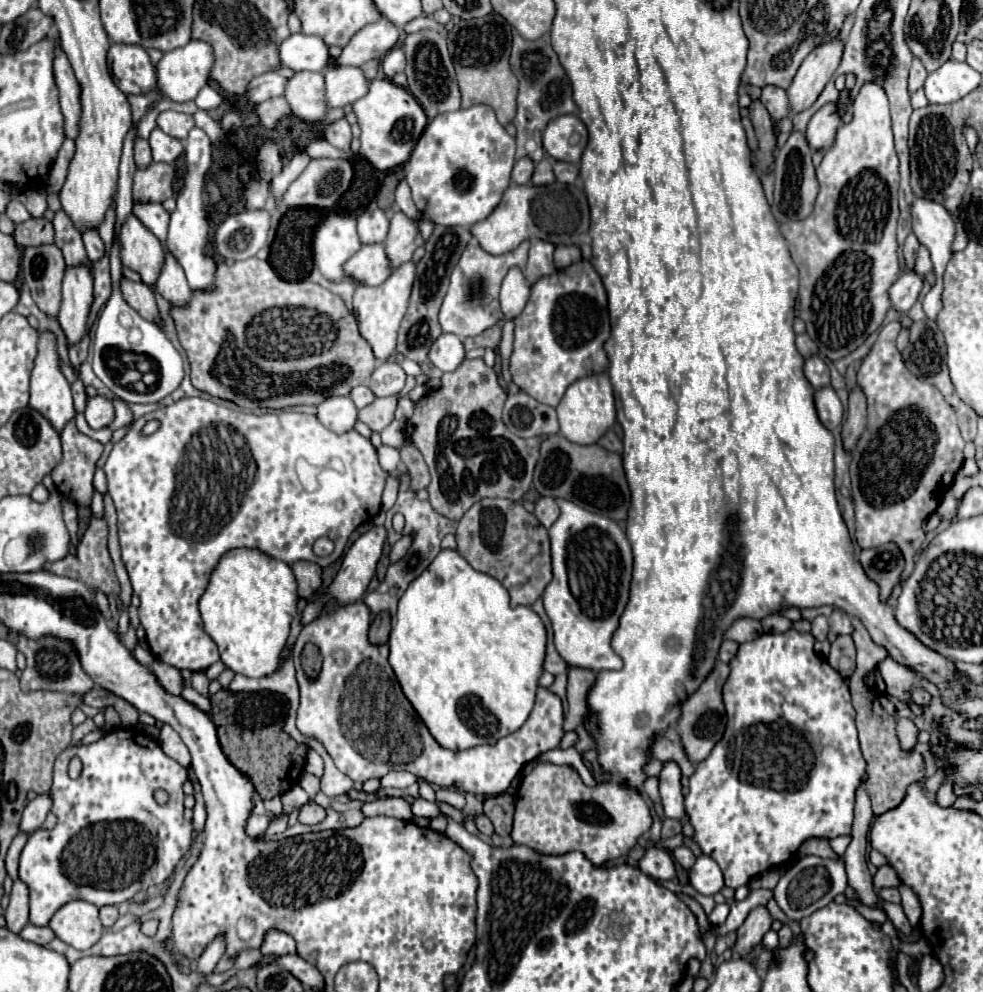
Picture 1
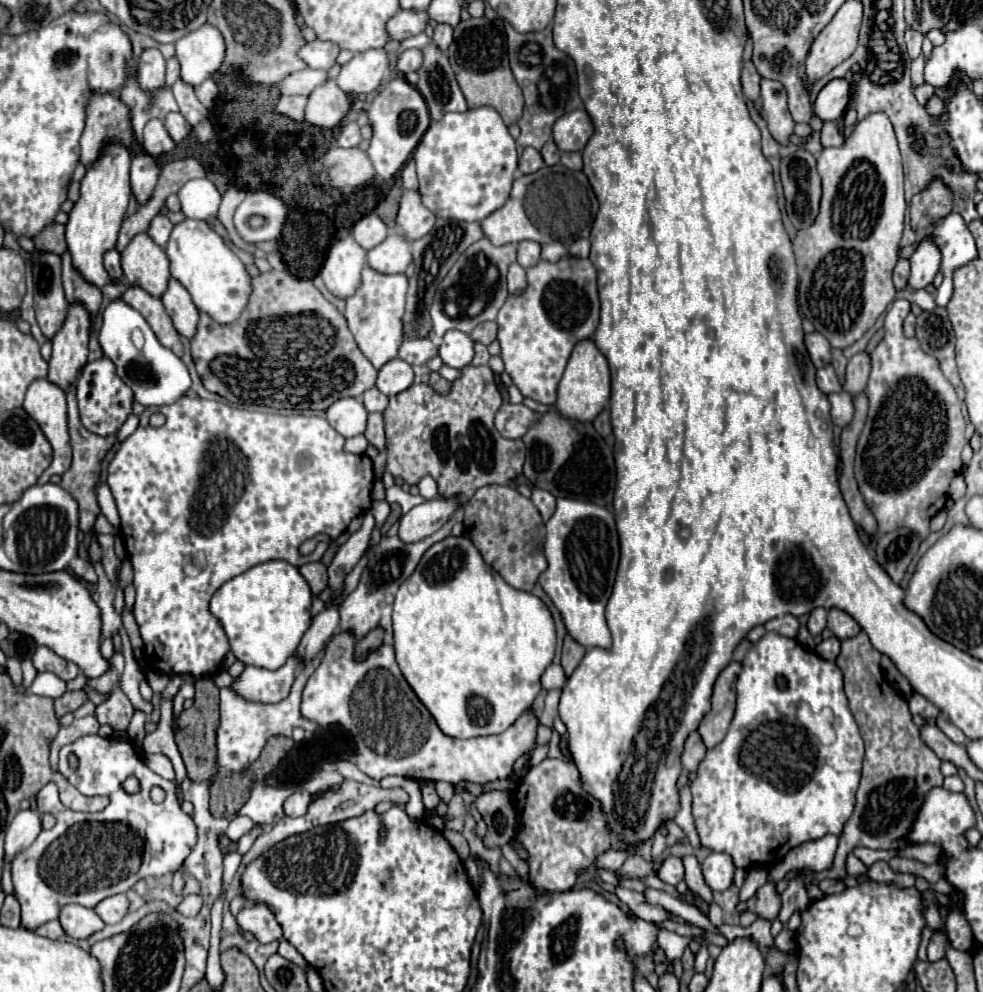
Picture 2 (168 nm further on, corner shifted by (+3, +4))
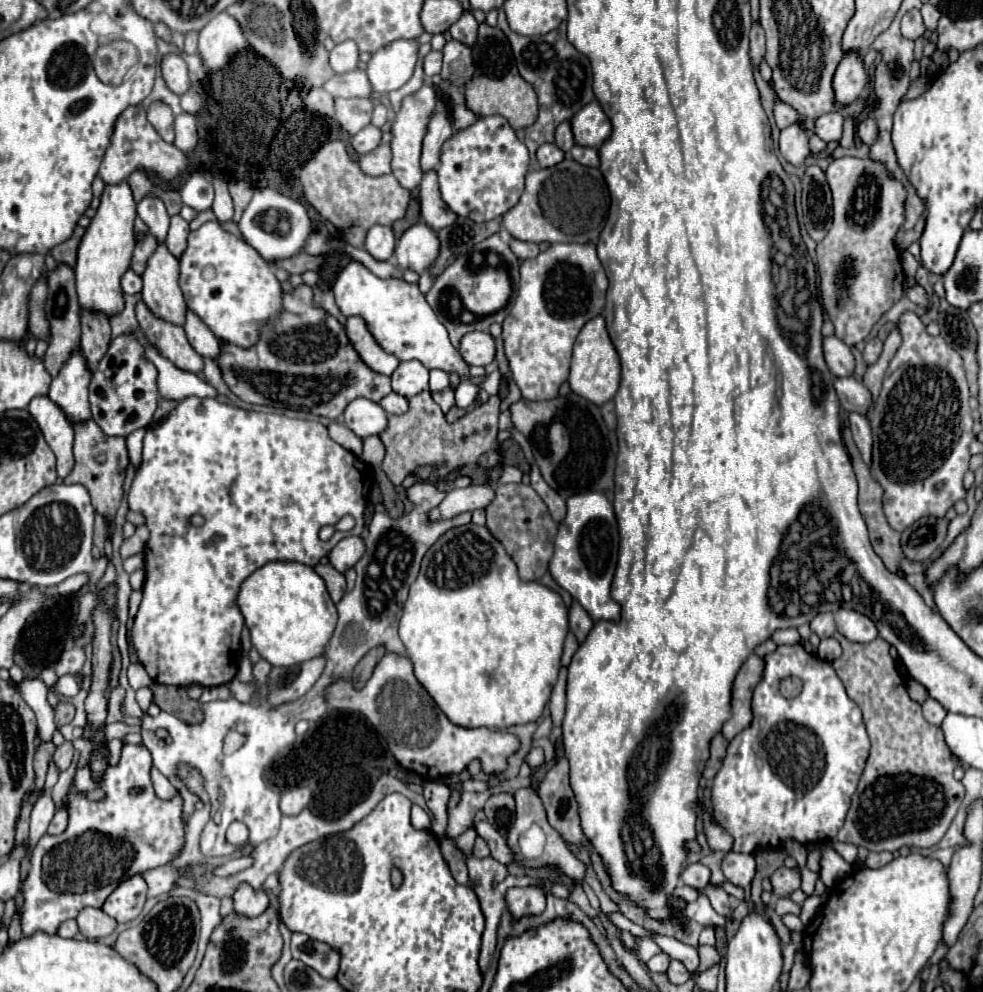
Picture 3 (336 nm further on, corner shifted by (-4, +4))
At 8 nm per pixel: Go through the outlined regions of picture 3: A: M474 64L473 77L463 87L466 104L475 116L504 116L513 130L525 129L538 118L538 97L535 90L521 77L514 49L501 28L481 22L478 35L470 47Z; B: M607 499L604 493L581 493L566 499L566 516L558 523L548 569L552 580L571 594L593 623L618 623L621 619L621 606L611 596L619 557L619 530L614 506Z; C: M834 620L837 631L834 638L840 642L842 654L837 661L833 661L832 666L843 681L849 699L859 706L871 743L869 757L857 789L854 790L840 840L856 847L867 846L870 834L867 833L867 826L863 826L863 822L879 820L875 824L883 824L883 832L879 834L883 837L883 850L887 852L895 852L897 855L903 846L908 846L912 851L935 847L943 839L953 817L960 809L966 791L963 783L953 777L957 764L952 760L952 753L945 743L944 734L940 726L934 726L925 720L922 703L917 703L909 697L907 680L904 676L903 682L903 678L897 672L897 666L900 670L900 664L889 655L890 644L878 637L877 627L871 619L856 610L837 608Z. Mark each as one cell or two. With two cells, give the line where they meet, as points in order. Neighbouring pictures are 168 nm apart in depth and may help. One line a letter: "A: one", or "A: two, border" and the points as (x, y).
A: one
B: one
C: two, border (837, 632), (855, 642), (870, 641), (877, 637)

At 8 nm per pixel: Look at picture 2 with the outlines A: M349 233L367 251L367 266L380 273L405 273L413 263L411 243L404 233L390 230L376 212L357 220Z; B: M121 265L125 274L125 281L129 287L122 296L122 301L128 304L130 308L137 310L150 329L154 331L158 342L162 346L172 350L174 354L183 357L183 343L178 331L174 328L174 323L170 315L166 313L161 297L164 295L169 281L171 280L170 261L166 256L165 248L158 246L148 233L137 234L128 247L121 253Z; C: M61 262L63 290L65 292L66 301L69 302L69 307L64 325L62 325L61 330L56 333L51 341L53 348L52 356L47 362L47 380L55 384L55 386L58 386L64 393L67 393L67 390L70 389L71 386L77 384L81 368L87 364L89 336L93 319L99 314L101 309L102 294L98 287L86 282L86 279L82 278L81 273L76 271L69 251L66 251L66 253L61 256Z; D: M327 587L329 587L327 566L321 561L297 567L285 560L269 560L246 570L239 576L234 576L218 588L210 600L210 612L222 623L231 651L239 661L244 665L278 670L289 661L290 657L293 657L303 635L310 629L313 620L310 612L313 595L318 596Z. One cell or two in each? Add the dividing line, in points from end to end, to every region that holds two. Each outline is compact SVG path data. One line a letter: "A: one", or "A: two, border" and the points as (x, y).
A: two, border (390, 230), (388, 235), (378, 245), (367, 251)
B: two, border (129, 286), (137, 285), (160, 298)
C: two, border (69, 305), (78, 303), (88, 314), (91, 324)
D: two, border (299, 567), (299, 572), (306, 580), (313, 594)

